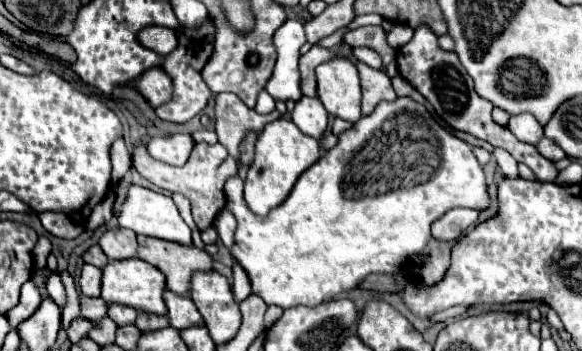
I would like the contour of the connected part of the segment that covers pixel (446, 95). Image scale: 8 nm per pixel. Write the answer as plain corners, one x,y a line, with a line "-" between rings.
423,25
423,29
417,29
413,39
403,45
403,49
397,51
397,63
399,63
399,73
411,83
411,87
415,87
435,109
435,113
451,127
463,133
469,133
477,139
483,139
487,143
491,143
493,147
501,147
507,153
511,153
519,163
525,163
529,169
533,169
533,173
541,179
541,181
553,181
559,173
555,169
555,163
541,157
539,151
535,149
535,145
527,145
517,141
509,129
497,125
491,119
491,101
481,99
475,89
473,89
473,81
467,75
467,71
463,69
463,65
459,63
459,57
455,57
455,53
451,51
443,51
437,45
437,37
433,35
431,29
427,29

